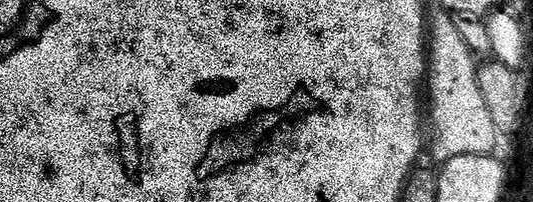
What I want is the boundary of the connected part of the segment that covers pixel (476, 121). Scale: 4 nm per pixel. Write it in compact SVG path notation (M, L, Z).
M453 20L432 21L427 32L427 116L433 119L433 156L437 162L444 162L456 156L488 156L499 144L495 122L483 103L483 93L479 90L477 77L478 61L473 61L474 49L467 46L463 34L455 30Z

